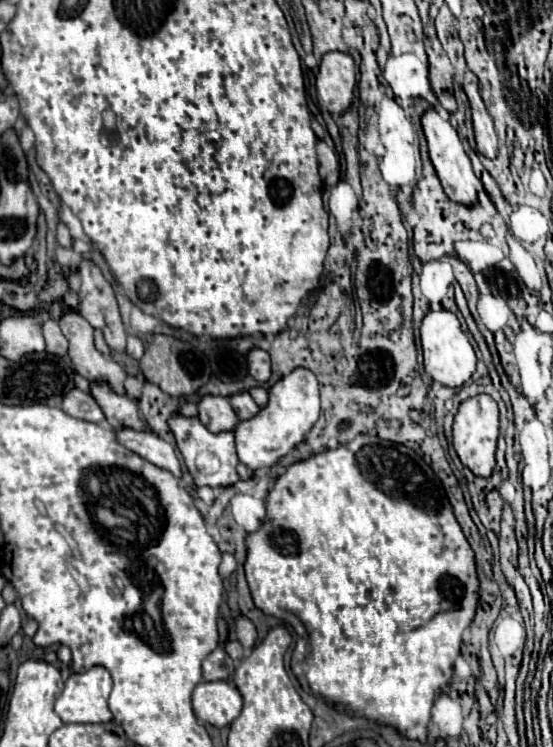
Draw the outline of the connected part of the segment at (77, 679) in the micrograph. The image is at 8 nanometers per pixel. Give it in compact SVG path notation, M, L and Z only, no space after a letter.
M105 667L73 673L55 703L55 713L63 723L109 723L113 719L107 707L109 693L111 675Z

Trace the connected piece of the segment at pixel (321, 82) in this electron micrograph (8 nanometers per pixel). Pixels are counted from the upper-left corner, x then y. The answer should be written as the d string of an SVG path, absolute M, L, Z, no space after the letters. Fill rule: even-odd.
M329 51L323 55L317 73L317 101L331 115L341 115L353 101L355 63L347 53Z

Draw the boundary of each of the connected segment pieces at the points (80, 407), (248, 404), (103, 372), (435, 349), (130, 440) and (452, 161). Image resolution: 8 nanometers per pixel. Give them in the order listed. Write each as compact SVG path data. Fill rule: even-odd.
M71 389L63 403L61 403L61 409L75 417L75 419L83 419L83 421L93 421L93 423L103 423L105 415L101 411L101 407L97 405L97 401L89 395L89 393L83 393L79 389Z
M239 391L239 393L231 395L229 401L231 401L231 407L239 419L251 419L259 411L257 403L251 399L251 395L247 391Z
M65 313L59 321L69 341L69 357L73 369L87 381L107 381L113 391L123 393L125 371L115 361L107 361L93 345L93 327L77 313Z
M429 311L421 323L421 345L423 345L423 365L425 371L433 377L433 381L445 387L461 387L475 371L475 351L461 331L459 319L451 311Z
M121 427L117 429L117 441L141 455L143 459L151 461L153 465L171 471L175 477L181 477L179 461L173 447L167 441L159 439L153 431L135 431L131 427Z
M427 109L421 117L421 125L423 125L423 133L425 133L425 139L427 139L427 145L429 145L429 157L435 165L435 171L441 179L441 185L445 189L445 193L457 201L457 203L465 203L465 205L471 205L477 201L477 193L481 191L481 181L475 177L473 169L471 169L471 161L461 145L461 139L457 135L457 129L451 125L451 121L443 119L437 111L433 109Z

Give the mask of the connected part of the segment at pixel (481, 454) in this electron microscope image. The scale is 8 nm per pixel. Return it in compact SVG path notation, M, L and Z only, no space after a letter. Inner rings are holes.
M481 393L465 399L459 405L459 411L453 421L453 447L465 467L469 467L475 475L489 477L495 467L495 447L497 447L497 427L499 427L499 409L497 403Z

